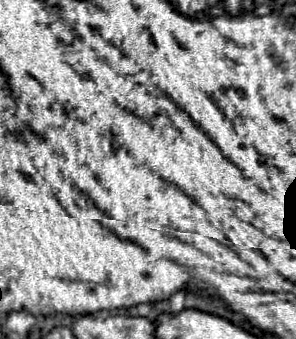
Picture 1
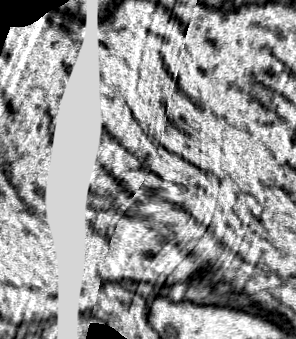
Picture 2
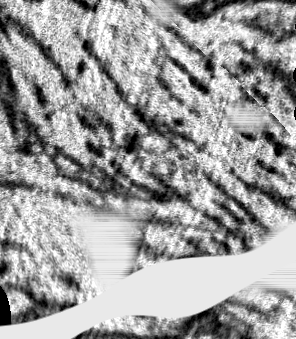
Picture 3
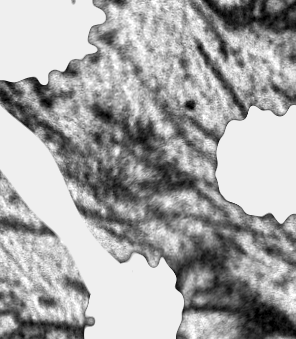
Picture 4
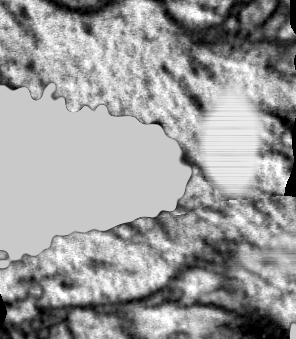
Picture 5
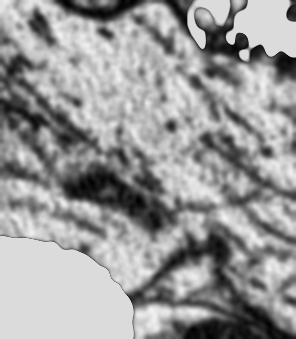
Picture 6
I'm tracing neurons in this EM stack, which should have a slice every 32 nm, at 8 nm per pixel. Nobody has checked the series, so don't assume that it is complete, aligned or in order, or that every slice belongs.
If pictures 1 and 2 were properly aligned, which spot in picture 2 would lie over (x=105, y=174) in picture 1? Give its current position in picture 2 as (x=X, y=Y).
(x=131, y=183)

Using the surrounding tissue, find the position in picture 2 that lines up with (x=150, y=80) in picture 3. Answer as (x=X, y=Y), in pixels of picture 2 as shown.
(x=156, y=106)

